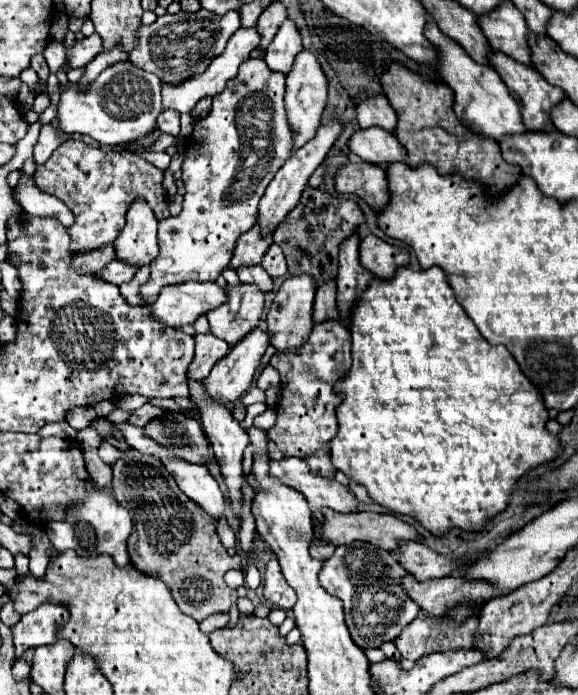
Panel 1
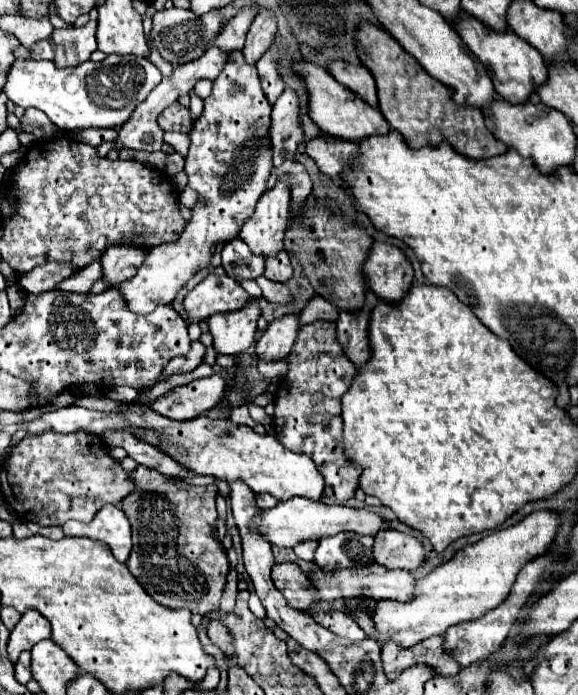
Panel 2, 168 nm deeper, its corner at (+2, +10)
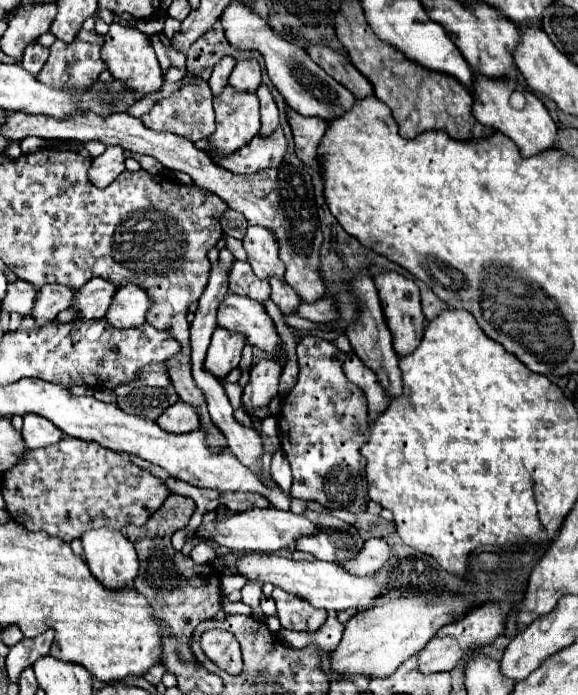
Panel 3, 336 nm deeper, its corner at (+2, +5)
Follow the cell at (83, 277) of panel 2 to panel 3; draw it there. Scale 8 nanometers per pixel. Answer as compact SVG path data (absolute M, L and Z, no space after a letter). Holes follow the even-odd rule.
M45 285L39 291L37 303L29 317L37 321L37 325L47 325L51 323L59 311L69 309L73 303L73 291L65 285Z

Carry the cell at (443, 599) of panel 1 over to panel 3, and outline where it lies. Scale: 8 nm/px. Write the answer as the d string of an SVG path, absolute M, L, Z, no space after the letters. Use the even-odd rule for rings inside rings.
M245 553L237 559L235 571L249 581L261 581L261 583L271 583L275 587L287 589L287 593L293 593L295 597L301 597L309 601L315 607L323 609L333 609L333 611L345 611L349 607L369 607L379 599L379 587L373 577L357 577L349 575L343 567L337 563L327 563L327 561L293 561L293 559L283 559L277 555L263 555L263 553Z

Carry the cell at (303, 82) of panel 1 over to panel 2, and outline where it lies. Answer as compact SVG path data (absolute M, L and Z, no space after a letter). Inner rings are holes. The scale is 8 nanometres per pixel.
M285 88L283 94L277 98L277 102L273 104L271 112L273 164L279 168L285 160L291 160L303 138L305 132L301 128L299 96L291 88Z

